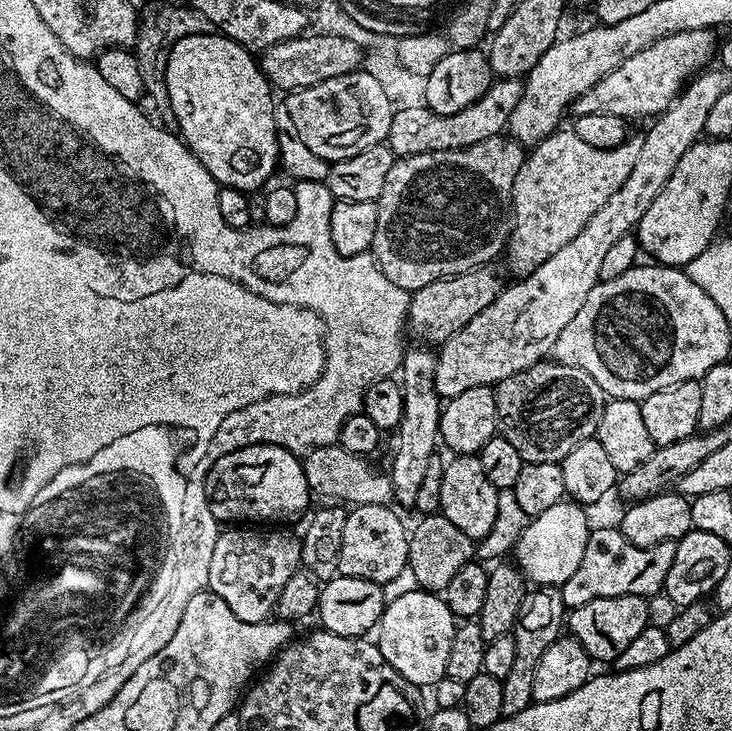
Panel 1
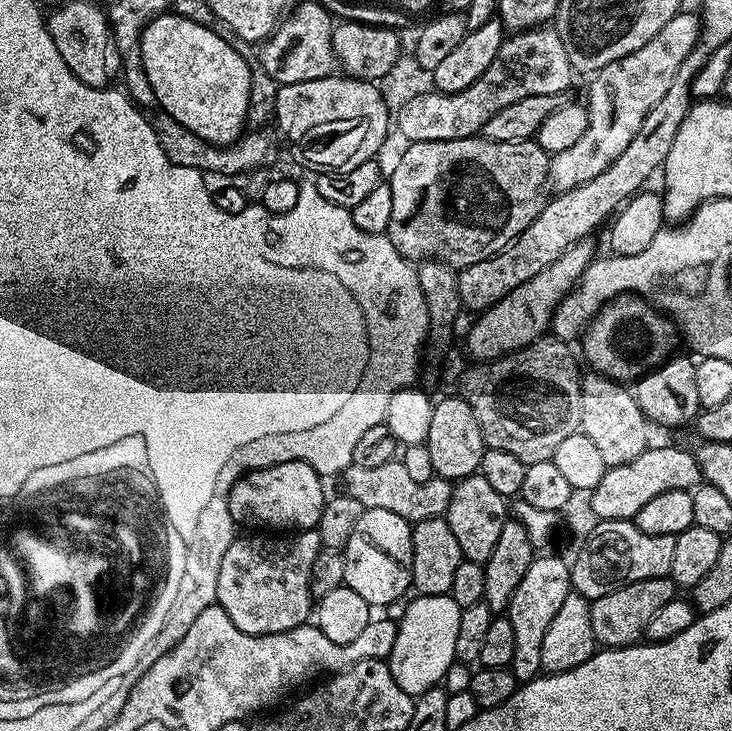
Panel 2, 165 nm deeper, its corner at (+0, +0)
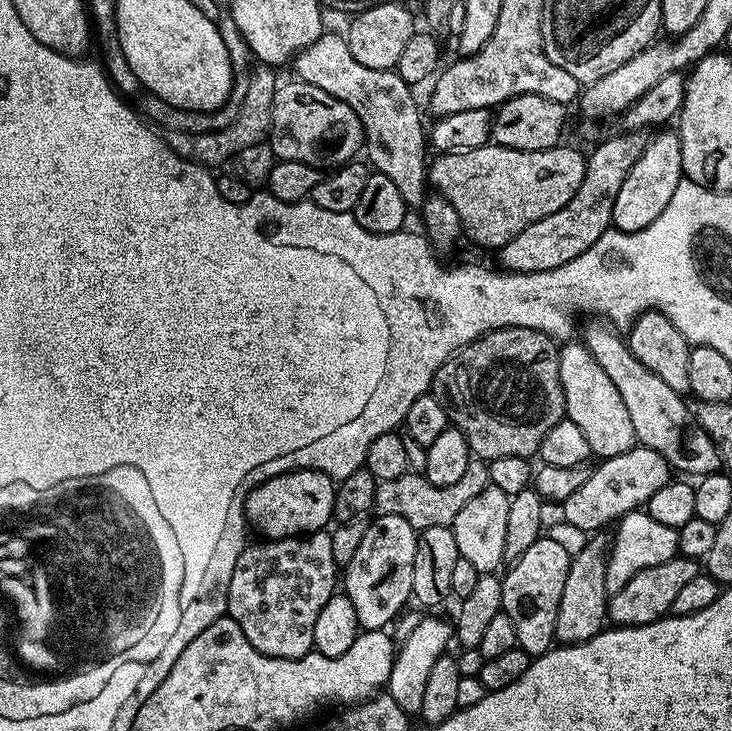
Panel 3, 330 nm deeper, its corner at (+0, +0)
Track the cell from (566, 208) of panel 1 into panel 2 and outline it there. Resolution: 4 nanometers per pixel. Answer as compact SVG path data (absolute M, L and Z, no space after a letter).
M681 10L676 13L646 46L634 50L634 54L626 54L626 58L618 58L618 62L610 62L610 66L601 68L595 73L594 80L600 84L612 84L612 92L596 92L592 96L592 104L587 105L588 125L586 134L569 146L567 150L551 153L548 161L548 178L556 192L565 192L571 188L582 186L582 182L590 182L590 178L602 174L630 146L634 134L642 130L642 122L646 122L646 114L662 102L666 90L670 90L670 82L674 82L674 74L678 74L678 66L686 62L690 50L700 37L700 17L695 11Z

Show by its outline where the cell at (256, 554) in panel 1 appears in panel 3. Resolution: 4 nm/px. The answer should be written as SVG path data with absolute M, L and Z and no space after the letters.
M321 530L307 536L287 536L281 540L264 538L259 542L261 544L249 543L242 549L230 574L227 615L242 626L242 634L246 634L254 650L274 658L302 658L313 651L314 622L338 588L338 566L334 562L331 535Z

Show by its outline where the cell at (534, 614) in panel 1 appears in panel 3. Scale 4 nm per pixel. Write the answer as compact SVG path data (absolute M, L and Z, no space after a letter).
M544 534L538 542L534 542L534 546L527 548L522 558L511 561L509 568L512 569L508 573L503 573L502 610L514 621L518 647L526 650L530 657L546 654L557 643L558 602L562 602L562 590L566 586L571 561L566 549Z

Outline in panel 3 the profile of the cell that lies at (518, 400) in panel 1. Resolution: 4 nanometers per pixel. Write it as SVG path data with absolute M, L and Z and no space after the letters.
M499 328L472 340L451 356L436 371L430 392L446 410L449 421L466 438L473 457L485 462L508 456L532 458L539 453L542 438L566 416L559 365L560 348L546 333L529 328Z

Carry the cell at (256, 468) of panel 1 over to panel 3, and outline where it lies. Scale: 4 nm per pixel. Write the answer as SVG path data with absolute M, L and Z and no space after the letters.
M295 468L293 472L272 476L250 489L244 503L244 518L251 527L253 524L261 532L261 537L270 540L307 536L310 532L327 529L333 523L335 493L336 484L331 476L313 468Z

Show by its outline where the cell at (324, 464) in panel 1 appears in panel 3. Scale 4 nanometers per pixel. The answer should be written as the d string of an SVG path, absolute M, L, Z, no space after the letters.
M473 458L468 463L462 478L458 478L454 486L434 486L434 482L427 480L424 475L410 470L402 474L402 478L390 478L377 483L374 508L385 516L406 518L406 522L410 522L410 526L417 530L430 526L451 526L454 518L458 518L458 510L462 510L466 502L478 498L478 494L482 494L482 490L489 486L487 463L479 458Z

